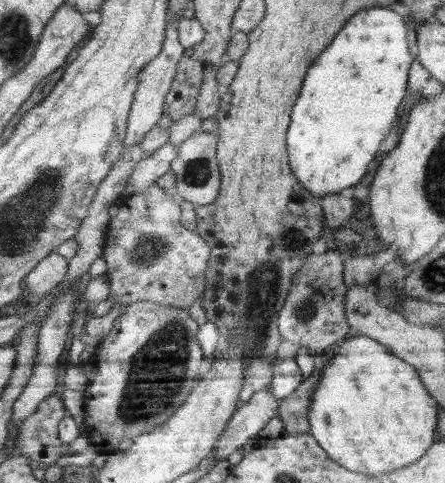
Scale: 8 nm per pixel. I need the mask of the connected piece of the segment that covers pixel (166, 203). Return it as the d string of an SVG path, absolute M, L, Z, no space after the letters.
M155 183L144 192L137 192L133 195L123 199L123 203L119 206L120 210L115 219L112 220L112 228L108 234L108 242L105 250L105 259L108 262L108 274L111 279L113 293L112 298L116 298L119 305L131 305L139 301L153 301L161 305L169 307L177 307L183 311L189 311L191 305L205 292L206 271L209 269L211 261L211 246L205 243L198 235L197 231L184 227L182 223L183 207L182 199L175 191L168 191L167 189Z

